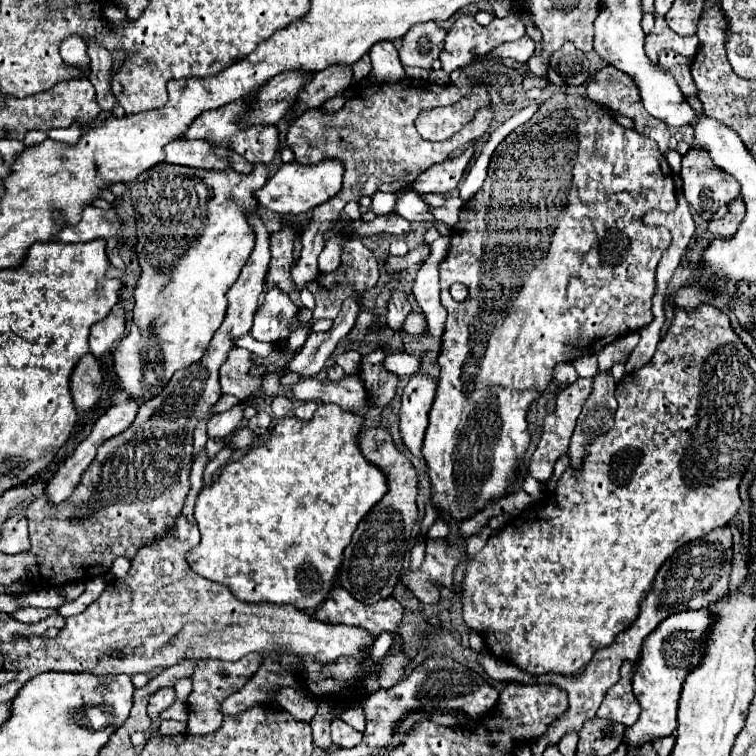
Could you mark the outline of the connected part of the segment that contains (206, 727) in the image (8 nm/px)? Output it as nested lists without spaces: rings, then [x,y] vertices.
[[[251,653],[247,657],[243,657],[241,661],[229,663],[229,661],[217,661],[217,659],[205,659],[205,661],[197,661],[197,667],[193,671],[193,693],[189,695],[187,701],[187,713],[189,713],[189,723],[187,723],[187,731],[191,735],[209,735],[215,733],[221,727],[223,721],[223,713],[221,713],[221,701],[227,699],[229,695],[233,695],[235,691],[239,691],[245,681],[261,667],[263,657],[257,653]]]

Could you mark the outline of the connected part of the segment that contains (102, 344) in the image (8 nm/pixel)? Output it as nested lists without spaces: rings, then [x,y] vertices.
[[[107,315],[103,321],[99,321],[99,323],[95,323],[91,327],[91,333],[89,333],[89,349],[91,349],[91,353],[97,359],[101,359],[111,349],[115,339],[123,337],[123,333],[125,333],[125,321],[121,317]]]

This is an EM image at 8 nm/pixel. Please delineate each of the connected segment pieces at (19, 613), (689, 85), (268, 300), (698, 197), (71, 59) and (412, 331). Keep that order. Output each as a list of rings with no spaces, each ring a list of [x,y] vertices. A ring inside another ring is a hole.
[[[29,607],[15,611],[15,613],[12,613],[11,616],[23,623],[37,623],[41,619],[44,619],[54,613],[57,613],[56,609],[42,609]]]
[[[661,51],[659,53],[659,65],[661,69],[667,69],[667,73],[671,77],[675,77],[681,93],[685,97],[697,97],[697,87],[693,85],[693,79],[691,79],[691,59],[679,55],[679,53],[673,53],[673,51]]]
[[[277,285],[269,287],[261,307],[255,313],[253,329],[249,335],[253,335],[257,341],[269,341],[269,343],[283,341],[289,335],[289,321],[297,313],[299,309],[297,305],[293,305],[287,293],[281,293]]]
[[[689,149],[683,155],[681,179],[687,203],[703,219],[709,219],[711,213],[739,195],[737,179],[717,169],[709,153],[701,153],[701,149]]]
[[[67,37],[61,45],[61,57],[65,63],[75,67],[85,67],[89,63],[87,45],[81,37]]]
[[[411,311],[411,313],[407,315],[407,319],[403,321],[403,331],[409,333],[409,335],[417,335],[417,333],[421,333],[423,329],[425,329],[425,321],[421,319],[419,313]]]

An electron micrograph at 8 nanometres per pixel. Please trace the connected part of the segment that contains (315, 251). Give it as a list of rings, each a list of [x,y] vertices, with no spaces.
[[[403,79],[399,83],[371,83],[363,87],[355,97],[351,97],[339,111],[325,113],[321,107],[307,109],[287,131],[287,145],[293,149],[295,159],[303,161],[323,161],[339,159],[345,165],[343,187],[333,201],[319,205],[311,211],[311,221],[301,235],[301,255],[291,267],[291,277],[295,289],[301,291],[313,277],[317,277],[317,257],[325,247],[323,235],[335,227],[341,217],[343,207],[349,201],[359,201],[363,195],[373,195],[375,191],[397,191],[411,185],[419,173],[431,165],[443,163],[453,151],[465,147],[471,141],[481,139],[495,119],[493,105],[481,107],[473,121],[465,125],[459,133],[445,141],[427,141],[415,129],[415,119],[421,111],[433,107],[447,107],[463,97],[461,89],[455,85],[435,85],[425,79]]]

